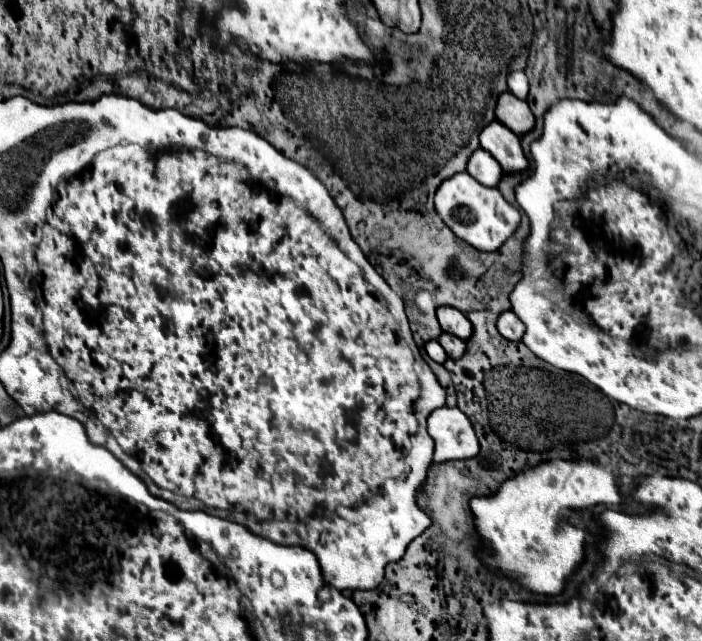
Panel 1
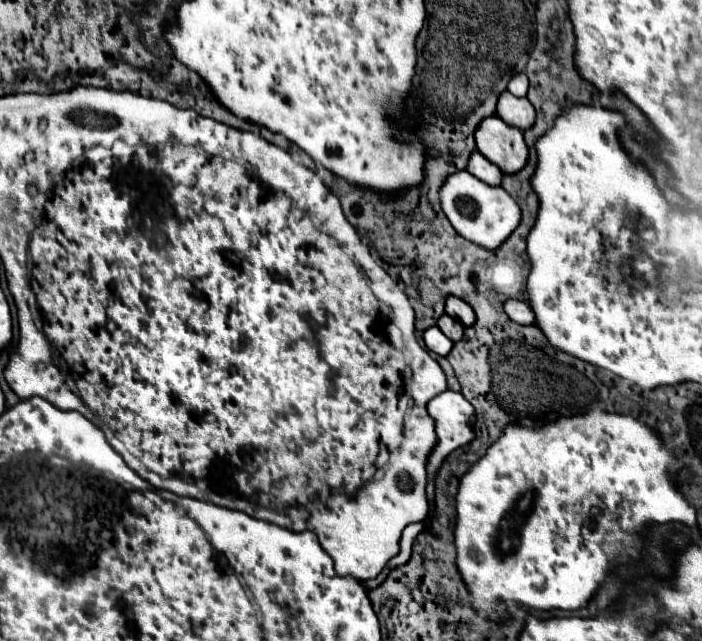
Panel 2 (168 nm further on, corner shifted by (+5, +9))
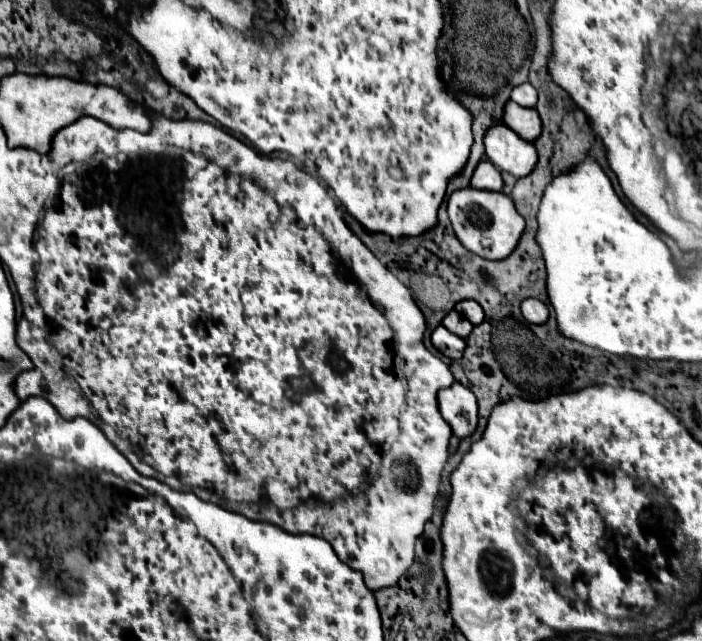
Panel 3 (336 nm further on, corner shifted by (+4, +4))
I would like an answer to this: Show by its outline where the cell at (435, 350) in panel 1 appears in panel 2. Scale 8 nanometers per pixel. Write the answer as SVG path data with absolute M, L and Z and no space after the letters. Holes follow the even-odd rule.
M429 327L429 329L423 333L423 341L425 341L425 345L427 345L433 353L437 353L437 355L441 355L441 357L445 357L445 355L451 351L451 347L453 347L453 341L451 341L449 337L445 337L439 327Z

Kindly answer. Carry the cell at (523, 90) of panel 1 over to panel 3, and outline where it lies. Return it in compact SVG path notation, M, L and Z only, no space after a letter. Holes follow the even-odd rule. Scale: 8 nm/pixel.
M524 82L524 84L520 84L520 86L516 86L512 90L512 96L510 98L516 104L520 104L520 106L534 108L534 104L536 104L536 90L534 90L534 86L530 82Z

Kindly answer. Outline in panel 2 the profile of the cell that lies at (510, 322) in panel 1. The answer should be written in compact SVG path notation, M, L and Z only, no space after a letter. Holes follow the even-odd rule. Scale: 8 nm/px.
M509 299L505 303L505 311L507 315L519 323L519 325L529 325L529 323L535 323L535 315L533 315L533 309L531 305L527 305L525 301L517 301L517 299Z

